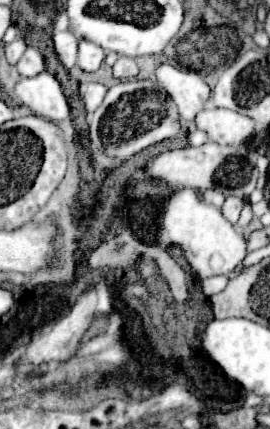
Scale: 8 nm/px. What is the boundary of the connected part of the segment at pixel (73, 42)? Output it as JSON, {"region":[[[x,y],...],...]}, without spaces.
{"region":[[[62,27],[62,29],[54,31],[52,39],[54,39],[54,49],[56,49],[58,59],[62,61],[62,65],[66,69],[74,67],[76,65],[76,57],[78,57],[78,39],[74,37],[74,33],[70,29]]]}

